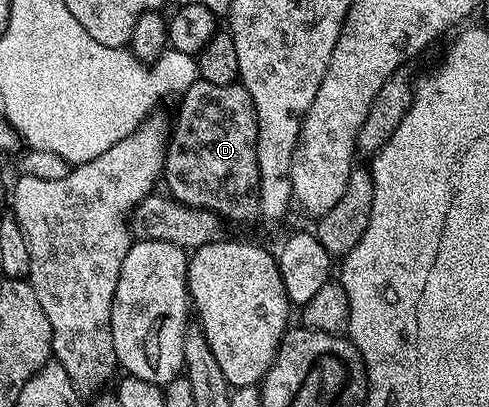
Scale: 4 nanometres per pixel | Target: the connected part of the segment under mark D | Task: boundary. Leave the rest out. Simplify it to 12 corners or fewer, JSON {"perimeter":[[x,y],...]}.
{"perimeter":[[189,82],[164,152],[167,194],[260,215],[256,110],[239,82]]}

